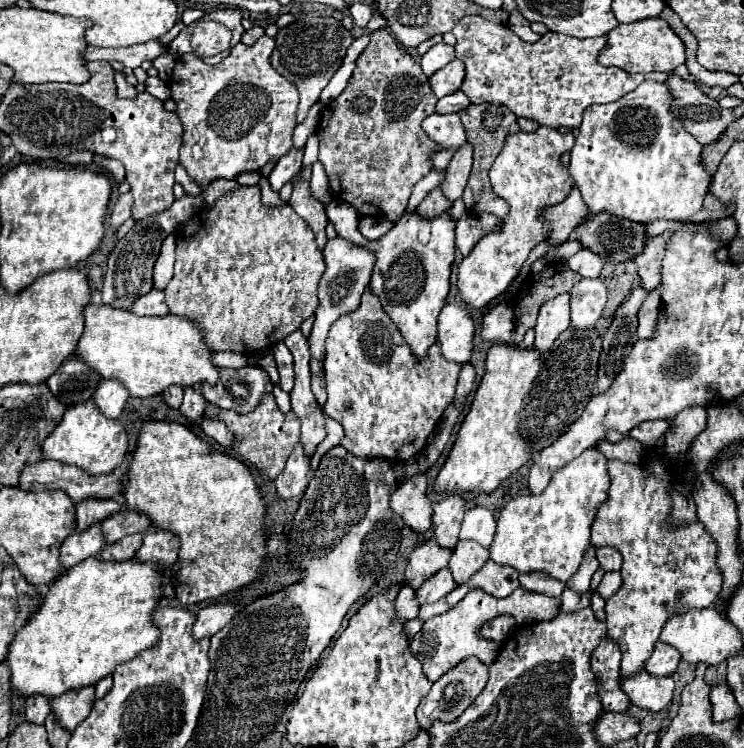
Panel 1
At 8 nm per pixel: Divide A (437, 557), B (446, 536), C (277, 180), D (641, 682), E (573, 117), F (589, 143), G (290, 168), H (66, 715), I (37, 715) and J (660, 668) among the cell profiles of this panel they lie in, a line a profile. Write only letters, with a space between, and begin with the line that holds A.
A
B
C G
D
E
F
H
I
J

